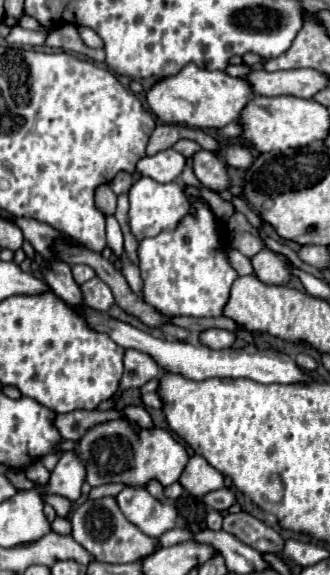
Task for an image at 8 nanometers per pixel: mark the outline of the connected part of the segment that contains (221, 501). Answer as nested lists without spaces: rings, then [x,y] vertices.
[[[220,488],[220,490],[208,492],[208,494],[202,498],[202,502],[204,502],[206,508],[210,508],[210,510],[226,510],[226,508],[230,508],[230,506],[236,502],[236,498],[234,498],[234,492],[232,492],[232,490]]]

